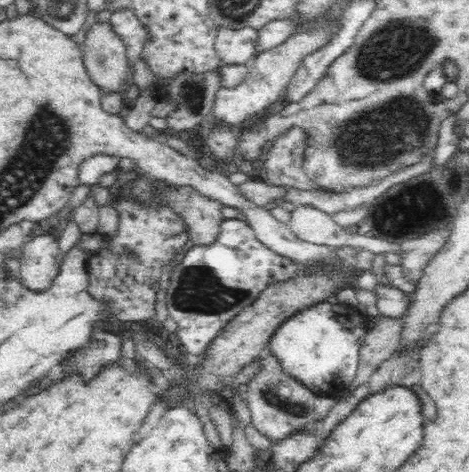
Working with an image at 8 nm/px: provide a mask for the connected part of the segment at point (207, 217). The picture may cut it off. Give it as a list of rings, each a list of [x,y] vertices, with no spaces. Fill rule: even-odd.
[[[136,166],[129,171],[116,172],[116,176],[117,179],[107,187],[112,201],[127,202],[127,204],[139,206],[139,208],[153,208],[158,204],[168,207],[182,221],[187,232],[187,238],[195,246],[211,245],[220,237],[220,227],[224,220],[221,215],[223,206],[218,202],[207,199],[207,197],[189,187],[166,186],[162,182],[153,180]]]

